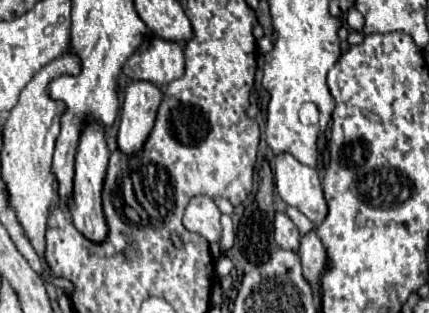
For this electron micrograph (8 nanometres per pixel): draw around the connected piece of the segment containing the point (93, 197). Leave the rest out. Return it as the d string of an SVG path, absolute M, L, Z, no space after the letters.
M89 120L81 132L77 156L75 156L75 178L73 178L73 194L71 202L67 204L67 212L71 214L71 220L79 232L83 232L89 240L101 242L105 240L105 216L101 212L101 184L105 178L109 160L109 148L105 142L105 130L97 120Z

